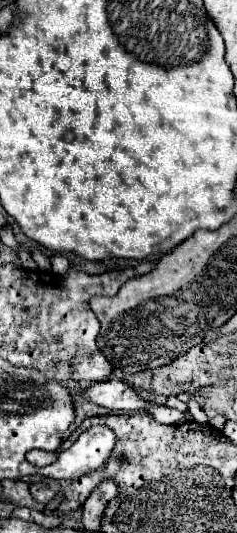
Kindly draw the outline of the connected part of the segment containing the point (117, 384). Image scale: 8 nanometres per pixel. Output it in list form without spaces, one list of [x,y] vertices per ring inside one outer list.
[[[105,380],[95,382],[91,388],[81,392],[81,396],[89,402],[105,406],[109,410],[147,410],[149,402],[141,400],[133,388],[121,380]]]

